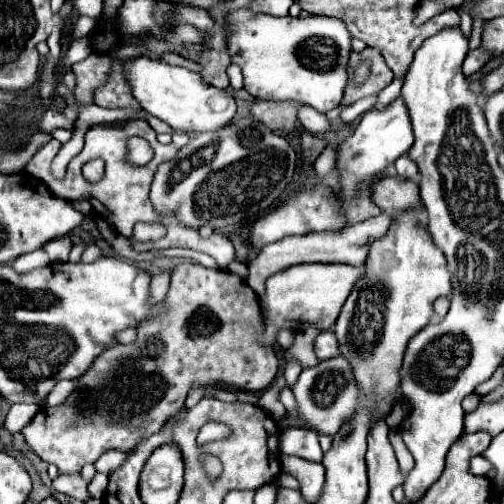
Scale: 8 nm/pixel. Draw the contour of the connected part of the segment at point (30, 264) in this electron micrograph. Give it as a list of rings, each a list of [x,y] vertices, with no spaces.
[[[34,250],[34,252],[28,252],[28,254],[22,254],[18,260],[14,260],[12,262],[12,266],[14,266],[14,270],[18,272],[18,274],[24,274],[24,272],[28,272],[28,270],[36,270],[36,268],[44,268],[44,266],[48,266],[50,264],[50,258],[48,258],[48,254],[44,252],[44,250]]]

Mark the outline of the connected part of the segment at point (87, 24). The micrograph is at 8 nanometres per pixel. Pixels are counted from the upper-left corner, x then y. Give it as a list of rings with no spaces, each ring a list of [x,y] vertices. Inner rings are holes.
[[[80,16],[78,22],[74,24],[72,28],[72,34],[70,34],[70,40],[78,40],[78,38],[84,38],[92,32],[92,28],[96,26],[96,20],[94,18],[88,18],[88,16]]]

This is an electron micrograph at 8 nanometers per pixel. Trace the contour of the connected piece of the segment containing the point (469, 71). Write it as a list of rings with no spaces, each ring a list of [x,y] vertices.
[[[482,48],[470,52],[462,64],[464,76],[469,78],[472,74],[478,72],[486,62],[488,62],[488,52],[484,52]]]

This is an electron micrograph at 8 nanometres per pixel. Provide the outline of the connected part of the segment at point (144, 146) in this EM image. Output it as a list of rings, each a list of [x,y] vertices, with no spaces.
[[[132,136],[130,138],[130,164],[132,166],[144,166],[152,160],[154,152],[148,144],[148,140],[140,138],[140,136]]]

